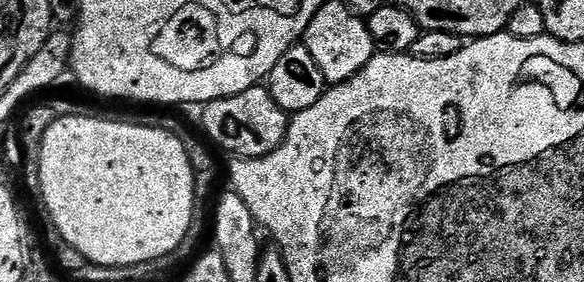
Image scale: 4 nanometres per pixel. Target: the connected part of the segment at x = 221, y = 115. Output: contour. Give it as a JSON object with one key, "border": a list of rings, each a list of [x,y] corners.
{"border":[[[263,84],[254,86],[250,91],[242,91],[242,95],[210,101],[203,106],[202,113],[204,129],[209,137],[207,140],[213,146],[221,145],[228,153],[236,153],[232,155],[240,159],[264,157],[277,149],[284,142],[290,120],[289,114],[274,103],[274,99]]]}

